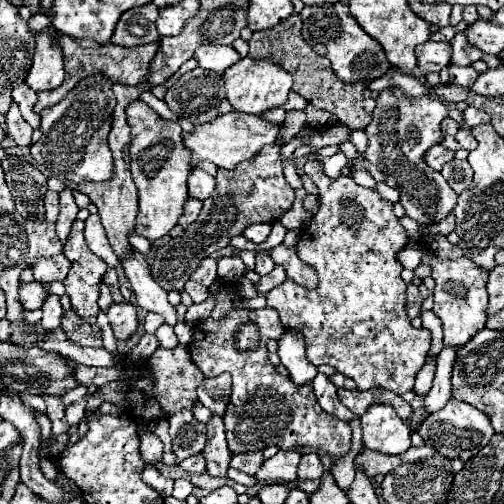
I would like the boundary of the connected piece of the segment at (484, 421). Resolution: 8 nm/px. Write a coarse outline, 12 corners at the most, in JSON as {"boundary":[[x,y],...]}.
{"boundary":[[450,399],[418,427],[424,443],[468,461],[494,435],[476,407]]}

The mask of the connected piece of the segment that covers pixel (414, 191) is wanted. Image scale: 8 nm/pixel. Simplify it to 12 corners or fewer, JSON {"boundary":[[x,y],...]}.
{"boundary":[[386,89],[364,157],[416,223],[458,203],[424,163],[448,107]]}

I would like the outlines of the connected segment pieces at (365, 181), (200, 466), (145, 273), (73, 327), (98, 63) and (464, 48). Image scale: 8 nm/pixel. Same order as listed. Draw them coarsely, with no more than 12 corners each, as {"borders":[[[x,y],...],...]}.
{"borders":[[[350,165],[354,181],[363,187],[374,188],[376,181],[364,169]],[[202,453],[180,461],[184,471],[206,471]],[[138,251],[122,261],[136,303],[162,315],[170,327],[178,321],[166,291],[152,279]],[[74,309],[62,315],[66,339],[102,347],[98,325],[84,323]],[[62,35],[66,79],[40,91],[36,113],[92,73],[146,87],[158,43],[98,45]],[[466,33],[454,35],[452,63],[472,65],[482,51],[468,41]]]}

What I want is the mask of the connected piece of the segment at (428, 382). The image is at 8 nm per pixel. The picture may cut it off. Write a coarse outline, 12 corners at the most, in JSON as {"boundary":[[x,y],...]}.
{"boundary":[[426,357],[422,371],[416,375],[414,391],[426,395],[434,381],[436,361]]}

